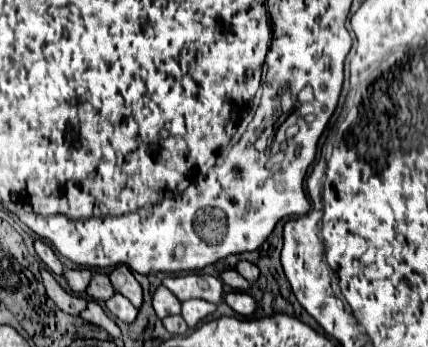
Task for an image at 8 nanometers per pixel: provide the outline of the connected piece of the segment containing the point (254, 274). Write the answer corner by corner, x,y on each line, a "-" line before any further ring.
238,261
236,271
238,271
244,279
248,279
248,281
252,281
252,283
254,283
254,281
258,279
258,275
260,275
258,267
256,267
254,263
250,263
250,261

